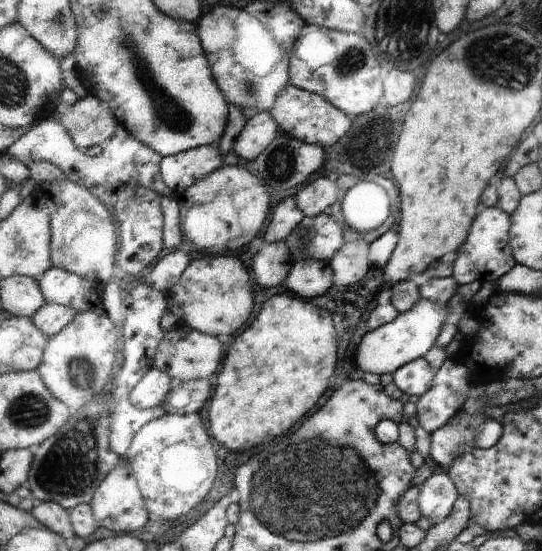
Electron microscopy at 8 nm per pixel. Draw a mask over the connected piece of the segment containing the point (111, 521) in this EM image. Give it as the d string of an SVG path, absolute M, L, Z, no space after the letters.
M120 455L118 463L110 467L110 471L106 471L106 479L102 479L102 483L98 485L98 491L94 493L92 509L94 509L94 519L98 521L98 527L106 527L112 533L120 531L120 535L130 535L146 527L150 519L146 511L146 499L140 493L136 475L132 471L132 463L126 457Z

